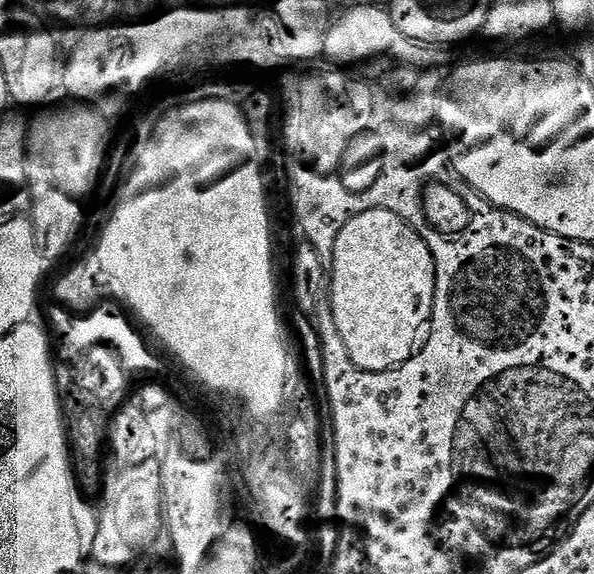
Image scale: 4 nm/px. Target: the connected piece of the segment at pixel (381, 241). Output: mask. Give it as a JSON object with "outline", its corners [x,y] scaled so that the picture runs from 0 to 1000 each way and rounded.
{"outline":[[[631,362],[614,366],[591,385],[581,387],[581,401],[567,408],[567,422],[554,449],[554,526],[557,523],[557,551],[564,556],[559,557],[561,570],[581,594],[581,610],[591,613],[594,632],[623,645],[672,638],[668,631],[682,627],[682,617],[697,610],[702,596],[712,592],[722,578],[722,537],[729,537],[732,530],[732,477],[736,455],[731,449],[727,413],[710,411],[699,394],[675,376],[652,364]]]}

